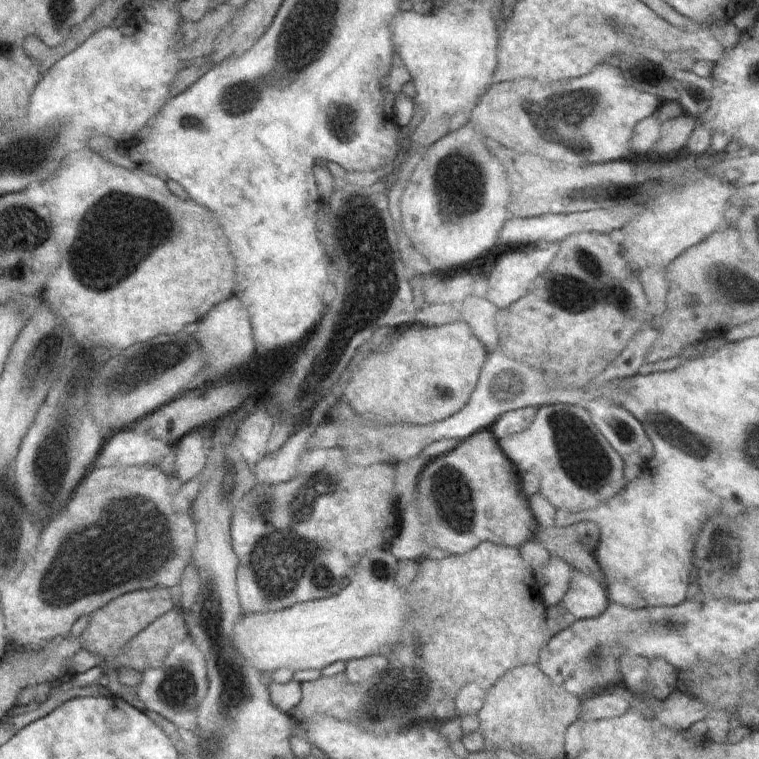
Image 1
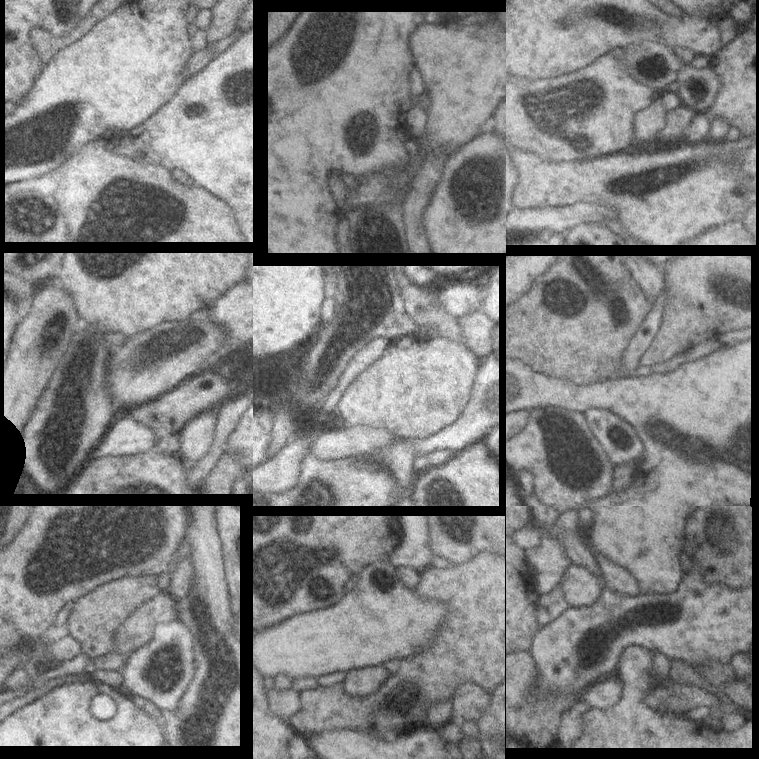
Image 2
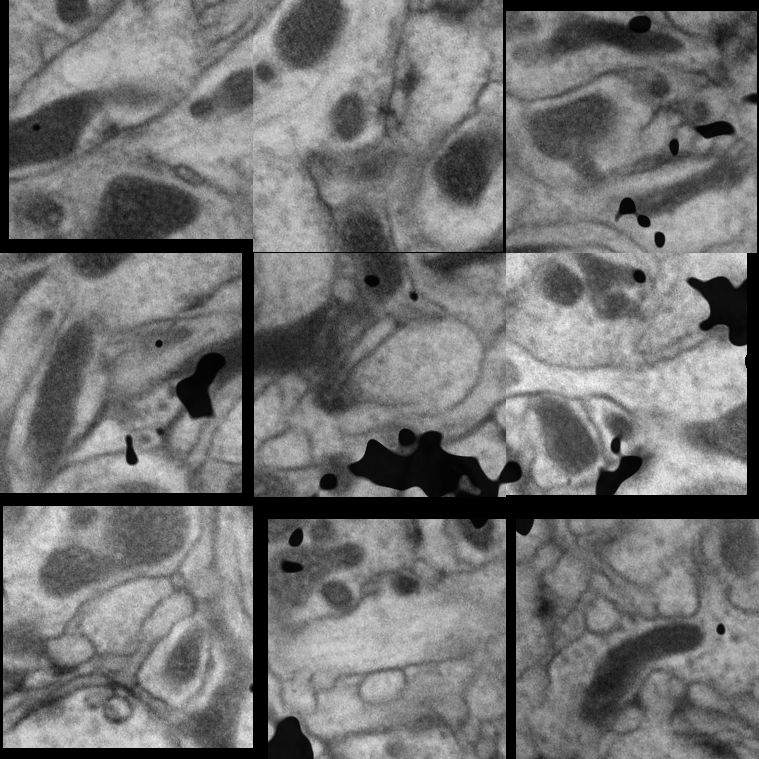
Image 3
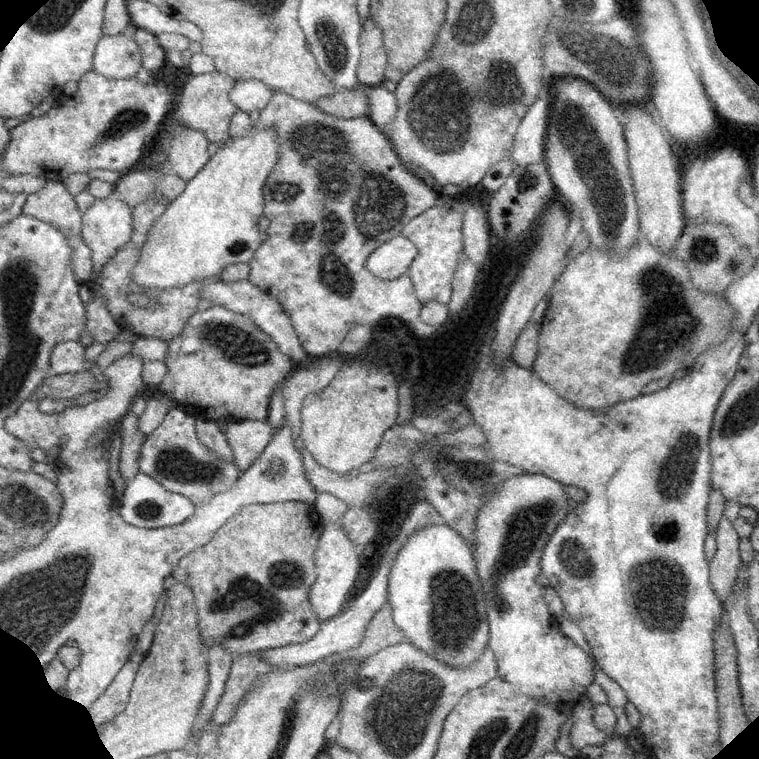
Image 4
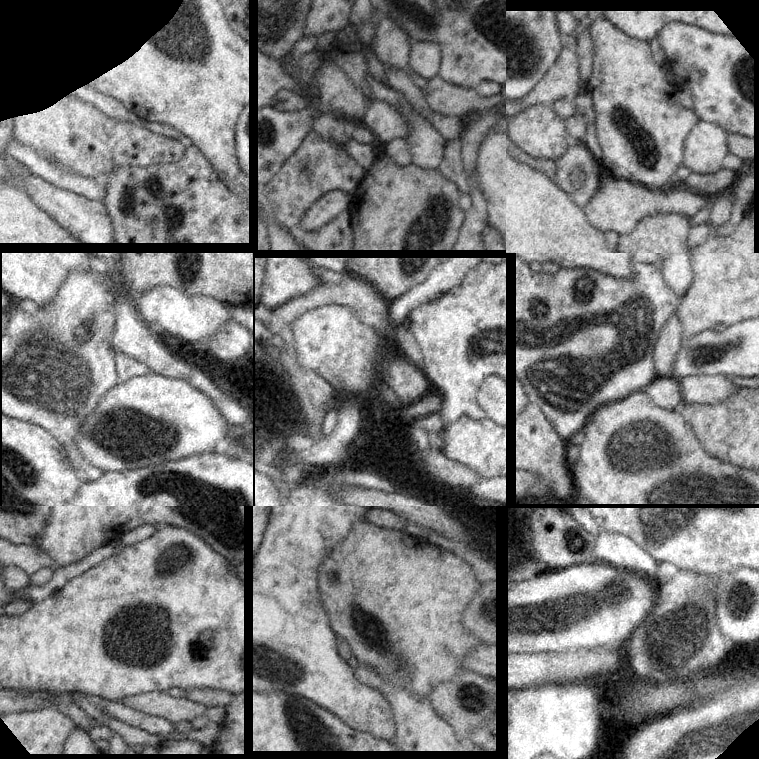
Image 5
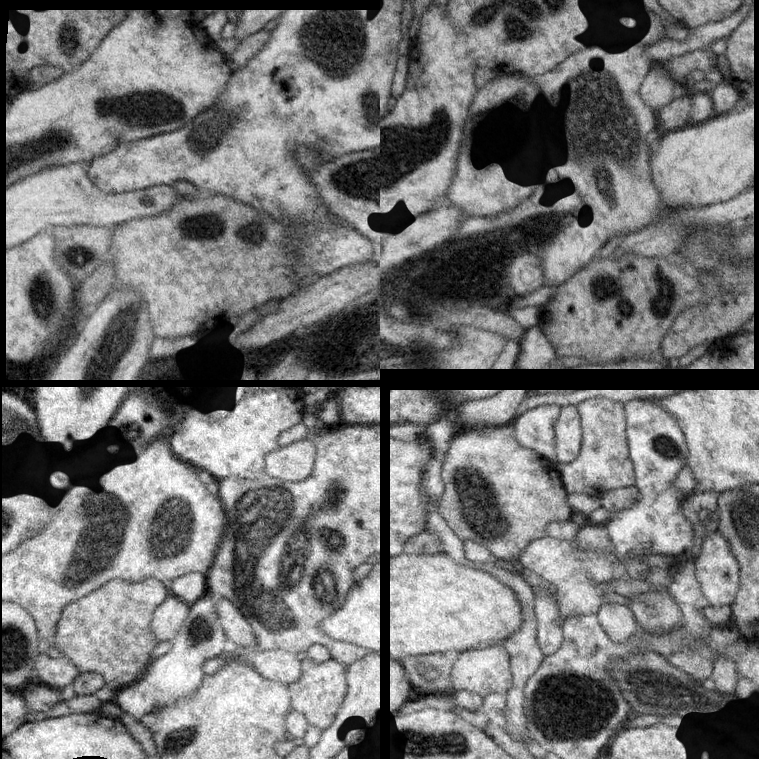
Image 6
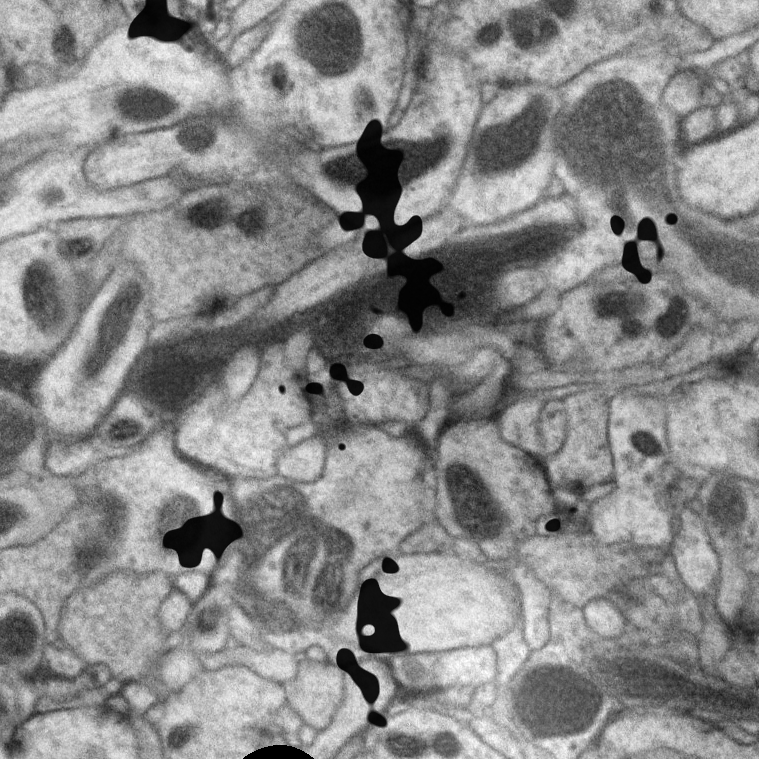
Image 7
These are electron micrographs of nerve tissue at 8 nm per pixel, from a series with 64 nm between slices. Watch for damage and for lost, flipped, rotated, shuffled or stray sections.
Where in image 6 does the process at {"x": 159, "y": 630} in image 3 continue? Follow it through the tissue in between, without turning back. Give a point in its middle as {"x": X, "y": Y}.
{"x": 167, "y": 620}

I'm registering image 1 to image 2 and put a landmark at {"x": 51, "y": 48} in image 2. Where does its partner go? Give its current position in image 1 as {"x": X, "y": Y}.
{"x": 47, "y": 60}

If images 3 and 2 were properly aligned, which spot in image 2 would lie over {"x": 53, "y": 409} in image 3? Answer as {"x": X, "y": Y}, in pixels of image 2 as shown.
{"x": 68, "y": 410}

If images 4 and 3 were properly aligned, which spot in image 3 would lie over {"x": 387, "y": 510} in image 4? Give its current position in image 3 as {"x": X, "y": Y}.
{"x": 462, "y": 268}

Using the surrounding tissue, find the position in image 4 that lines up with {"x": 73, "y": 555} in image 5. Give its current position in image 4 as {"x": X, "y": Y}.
{"x": 577, "y": 666}

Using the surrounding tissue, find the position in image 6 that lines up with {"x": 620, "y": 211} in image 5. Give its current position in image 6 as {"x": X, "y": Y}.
{"x": 368, "y": 681}

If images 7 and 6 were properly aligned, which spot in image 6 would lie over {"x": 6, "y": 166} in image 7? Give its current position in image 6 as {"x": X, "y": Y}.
{"x": 11, "y": 171}

